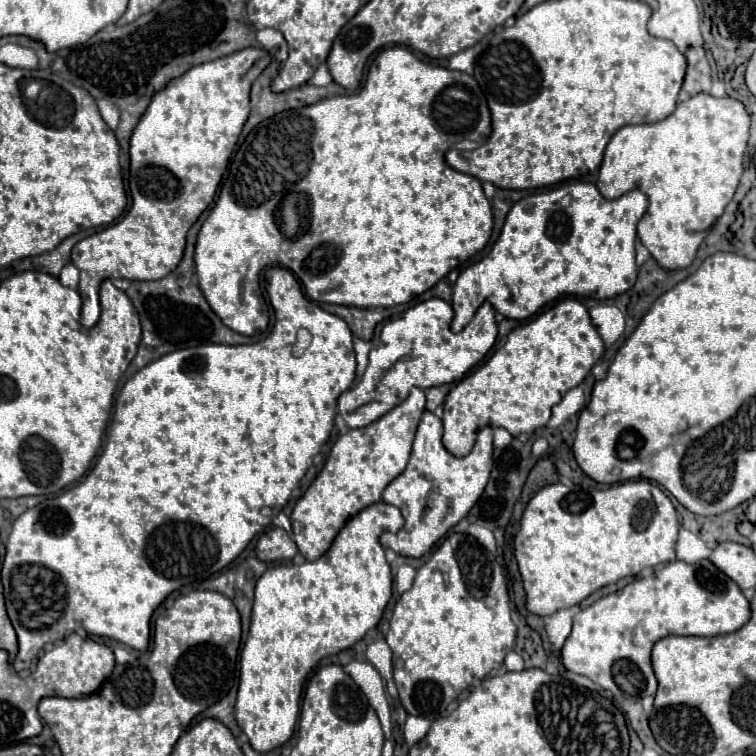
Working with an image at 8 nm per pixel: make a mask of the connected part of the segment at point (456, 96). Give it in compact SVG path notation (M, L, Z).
M401 45L384 48L371 61L367 81L359 93L353 93L353 97L351 95L327 97L327 99L317 101L315 105L307 105L301 109L289 109L289 111L277 113L275 117L263 121L247 135L243 145L235 151L229 163L227 177L221 185L219 199L215 207L211 209L209 217L205 219L205 223L201 225L201 231L197 235L195 271L199 277L199 287L205 299L209 301L211 309L223 319L223 323L227 323L227 327L231 327L233 331L239 331L241 335L255 335L259 331L265 331L269 324L269 317L263 307L263 297L259 291L259 274L264 268L271 267L271 265L283 265L291 269L305 285L309 299L317 303L323 301L323 303L353 305L353 307L377 307L377 305L393 307L393 305L411 301L413 295L425 293L437 281L441 281L449 271L453 271L457 265L465 263L475 253L479 253L491 237L493 213L491 213L491 203L487 201L483 193L481 181L471 175L453 171L445 163L445 153L457 141L461 139L483 141L489 135L491 135L491 113L489 113L485 95L479 83L475 81L475 77L461 73L461 71L451 71L439 65L423 63L410 49Z

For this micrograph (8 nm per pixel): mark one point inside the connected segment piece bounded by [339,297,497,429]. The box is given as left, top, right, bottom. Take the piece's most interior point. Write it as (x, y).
(419, 350)

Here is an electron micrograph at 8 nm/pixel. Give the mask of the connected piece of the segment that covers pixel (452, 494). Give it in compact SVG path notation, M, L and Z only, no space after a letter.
M425 411L413 441L407 469L383 491L383 501L397 505L405 525L399 533L383 533L381 545L403 557L423 557L451 527L455 527L481 497L493 467L493 429L483 427L471 449L471 455L453 457L441 443L441 419Z

